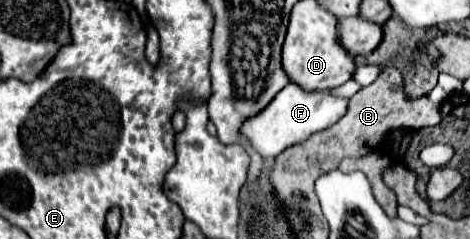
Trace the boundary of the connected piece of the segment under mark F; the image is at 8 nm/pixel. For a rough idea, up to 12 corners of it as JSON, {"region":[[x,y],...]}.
{"region":[[290,82],[240,136],[266,162],[338,122],[348,100]]}

